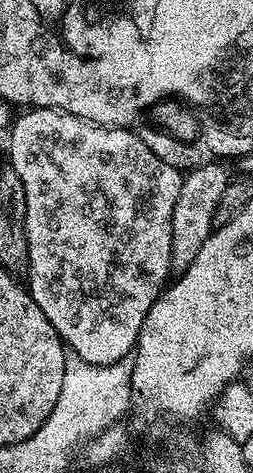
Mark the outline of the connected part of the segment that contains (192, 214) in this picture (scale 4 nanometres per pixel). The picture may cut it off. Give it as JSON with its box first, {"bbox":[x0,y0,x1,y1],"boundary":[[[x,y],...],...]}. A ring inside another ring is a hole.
{"bbox":[170,163,232,274],"boundary":[[[203,163],[197,169],[191,169],[182,178],[180,195],[176,199],[176,207],[172,211],[172,259],[170,260],[171,270],[175,274],[182,273],[196,259],[200,247],[204,247],[204,239],[215,228],[214,212],[218,204],[223,204],[227,196],[227,189],[232,180],[232,173],[229,173],[222,165],[209,165]]]}

